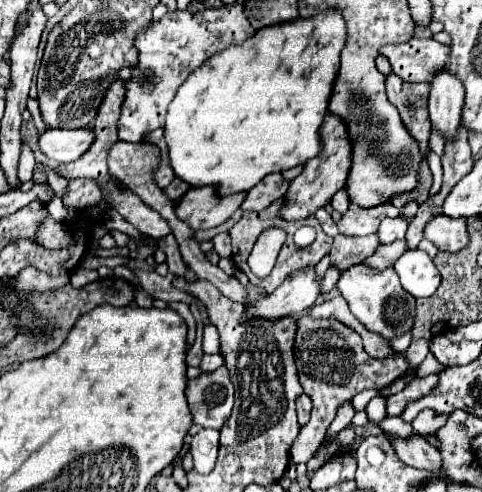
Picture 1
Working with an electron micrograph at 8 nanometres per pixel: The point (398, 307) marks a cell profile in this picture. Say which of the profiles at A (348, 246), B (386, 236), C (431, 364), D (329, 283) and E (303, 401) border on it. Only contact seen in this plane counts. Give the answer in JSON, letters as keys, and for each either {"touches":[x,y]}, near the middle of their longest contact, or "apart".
{"A":{"touches":[350,265]},"B":"apart","C":"apart","D":{"touches":[337,279]},"E":"apart"}

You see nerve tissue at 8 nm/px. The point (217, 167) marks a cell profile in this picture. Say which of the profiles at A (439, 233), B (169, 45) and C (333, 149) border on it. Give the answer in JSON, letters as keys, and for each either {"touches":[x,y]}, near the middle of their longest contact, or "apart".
{"A":"apart","B":{"touches":[197,68]},"C":{"touches":[321,139]}}

